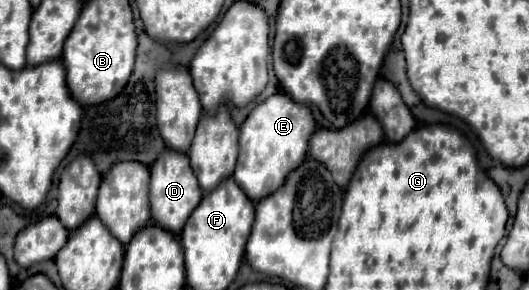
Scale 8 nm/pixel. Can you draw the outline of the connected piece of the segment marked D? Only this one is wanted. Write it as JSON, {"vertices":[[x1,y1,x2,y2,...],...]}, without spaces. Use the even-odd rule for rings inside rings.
{"vertices":[[166,149,154,165,150,165,152,181,150,181,150,205,152,205,152,223,160,225,162,229,168,229,170,233,180,233,184,229,188,217,200,205,202,201,202,189,196,181,196,175,192,173,188,155,176,153,172,149]]}

